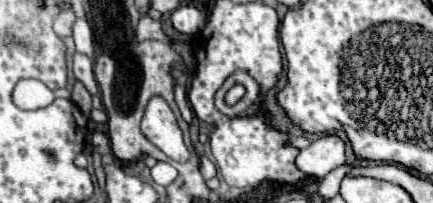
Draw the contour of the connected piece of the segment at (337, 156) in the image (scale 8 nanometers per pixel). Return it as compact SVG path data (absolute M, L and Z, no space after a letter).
M325 135L321 139L317 139L315 143L311 143L311 147L301 149L301 153L297 155L297 161L295 161L295 165L303 173L313 175L313 177L325 177L329 171L333 171L335 167L339 167L343 163L345 163L345 141L339 135Z

